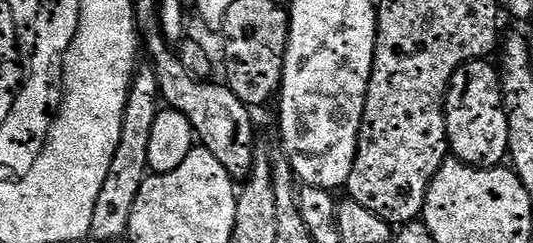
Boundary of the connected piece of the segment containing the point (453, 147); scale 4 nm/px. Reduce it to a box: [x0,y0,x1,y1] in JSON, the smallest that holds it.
[445,60,509,168]

